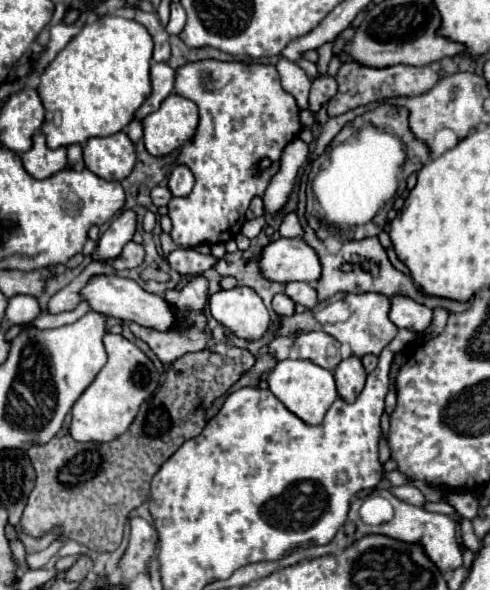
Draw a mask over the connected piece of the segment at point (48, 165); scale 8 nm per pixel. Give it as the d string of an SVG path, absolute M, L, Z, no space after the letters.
M42 132L34 134L34 144L28 152L22 154L24 168L30 176L42 180L66 168L66 148L48 148Z

